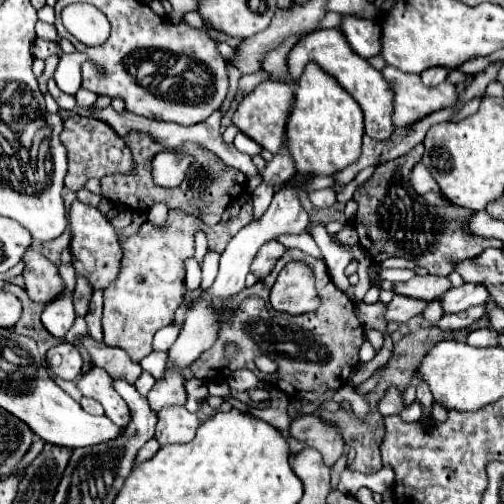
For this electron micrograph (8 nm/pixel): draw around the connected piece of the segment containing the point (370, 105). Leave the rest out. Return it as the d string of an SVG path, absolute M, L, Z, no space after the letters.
M331 28L331 30L317 30L313 34L307 34L291 52L287 58L287 66L291 76L297 80L307 64L307 60L315 60L325 72L329 72L333 78L337 78L337 82L359 102L363 114L365 114L365 134L371 136L373 140L387 140L393 132L393 120L391 120L391 112L393 112L393 92L391 86L387 84L387 80L383 80L383 74L377 72L365 58L361 58L359 54L351 52L351 46L347 44L341 28Z

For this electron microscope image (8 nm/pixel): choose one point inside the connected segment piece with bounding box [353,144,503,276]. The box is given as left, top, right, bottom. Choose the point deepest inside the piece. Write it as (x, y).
(392, 219)

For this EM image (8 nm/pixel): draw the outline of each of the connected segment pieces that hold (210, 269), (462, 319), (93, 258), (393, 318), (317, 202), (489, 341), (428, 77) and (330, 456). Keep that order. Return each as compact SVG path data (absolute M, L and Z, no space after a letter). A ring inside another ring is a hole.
M213 250L207 252L205 262L203 262L203 280L201 280L201 290L209 288L215 282L215 276L218 274L219 254L215 254Z
M487 304L469 308L469 310L459 312L459 314L445 314L445 316L439 320L437 326L439 326L441 330L463 330L463 328L471 326L473 322L481 320L481 318L485 316L485 310L487 310Z
M79 200L71 204L69 222L71 222L71 254L73 254L73 266L77 270L77 276L89 280L93 290L105 290L107 284L111 284L119 274L121 258L123 258L123 250L115 228L107 222L107 218L97 208L81 204Z
M395 296L391 300L391 304L387 306L385 310L385 322L397 322L397 324L403 324L403 322L409 322L413 316L419 316L425 306L429 302L421 302L421 300L409 300L405 296Z
M323 188L323 190L313 190L309 192L309 200L315 208L329 208L337 202L335 190L333 188Z
M483 328L483 330L475 330L471 332L465 342L469 346L475 346L475 348L487 348L487 346L497 346L497 332L491 330L491 328Z
M429 68L427 72L421 74L421 80L425 86L439 86L445 78L447 78L447 70L445 68Z
M314 414L303 415L291 422L289 434L307 446L313 446L323 454L327 466L333 466L343 454L343 440L335 426L323 422Z

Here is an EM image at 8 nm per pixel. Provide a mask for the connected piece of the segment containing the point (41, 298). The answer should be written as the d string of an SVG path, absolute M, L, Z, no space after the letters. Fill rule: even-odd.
M29 248L23 260L27 262L27 268L23 272L23 282L33 302L49 304L65 290L65 284L63 284L63 278L59 276L57 266L49 262L39 250Z

